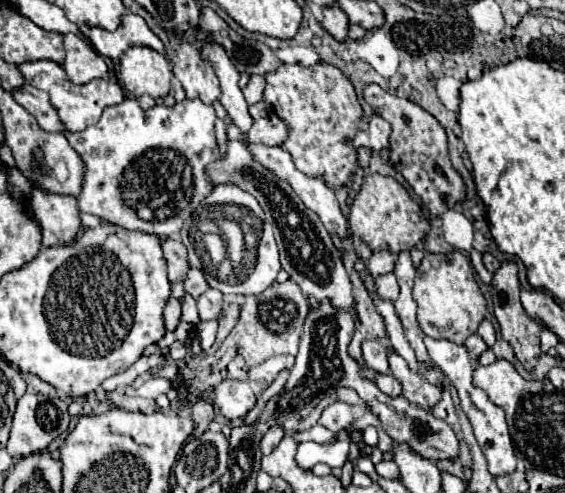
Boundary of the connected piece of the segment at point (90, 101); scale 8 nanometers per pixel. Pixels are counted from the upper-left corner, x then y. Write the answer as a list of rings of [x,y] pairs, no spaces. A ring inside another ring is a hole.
[[[33,61],[33,63],[23,63],[19,65],[21,73],[25,75],[25,81],[37,89],[43,89],[51,97],[51,105],[57,109],[59,119],[65,123],[67,131],[83,131],[85,127],[97,123],[105,107],[117,105],[125,99],[125,93],[117,81],[109,83],[105,79],[95,79],[93,83],[87,83],[85,87],[77,87],[69,83],[65,69],[53,61]]]

